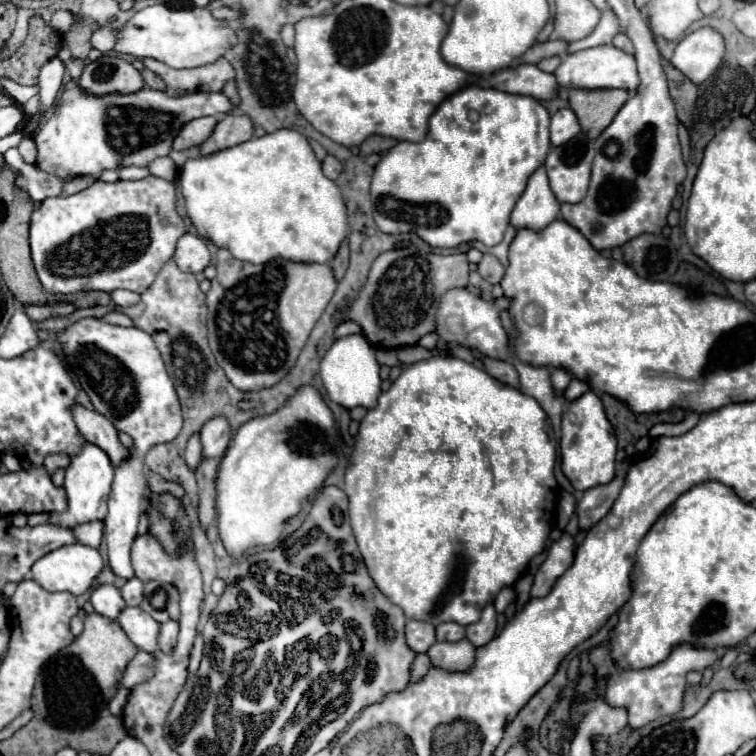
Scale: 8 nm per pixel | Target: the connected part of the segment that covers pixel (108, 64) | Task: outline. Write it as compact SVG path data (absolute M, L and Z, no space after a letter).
M101 55L83 69L79 85L91 93L135 93L145 87L145 81L129 61L117 55Z

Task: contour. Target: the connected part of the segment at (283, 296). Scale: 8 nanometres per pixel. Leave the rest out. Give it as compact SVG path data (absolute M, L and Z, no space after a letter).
M219 249L217 253L217 277L211 281L211 289L207 291L207 307L209 307L209 315L207 315L207 327L209 327L209 347L217 359L217 363L225 369L229 381L233 381L233 385L237 385L239 389L261 389L261 387L269 387L275 385L281 377L287 375L287 371L295 365L297 355L301 353L313 325L317 323L317 319L321 317L321 313L325 311L327 303L331 301L333 293L335 293L337 281L333 277L333 269L329 267L329 263L295 263L295 261L287 261L287 259L273 259L269 263L263 265L253 265L247 261L239 261L235 257L231 257L231 253L227 249Z

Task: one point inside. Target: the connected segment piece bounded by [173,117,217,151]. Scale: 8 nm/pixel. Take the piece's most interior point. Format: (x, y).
(195, 131)

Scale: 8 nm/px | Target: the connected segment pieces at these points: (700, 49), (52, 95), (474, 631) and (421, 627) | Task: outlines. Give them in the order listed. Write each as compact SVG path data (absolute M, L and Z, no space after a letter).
M699 27L675 47L675 53L669 61L679 71L683 71L687 79L699 85L717 71L723 53L725 43L721 33L713 27Z
M53 57L51 61L47 61L41 67L41 73L39 73L39 109L35 115L41 117L53 107L57 93L63 85L63 73L65 73L65 65L59 57Z
M493 603L485 605L483 611L481 611L481 619L477 623L473 623L473 625L467 625L465 631L467 631L467 639L475 647L487 645L497 633L497 611L495 611Z
M417 619L407 621L405 635L407 635L407 645L415 653L425 653L435 643L435 627L425 621L417 621Z

